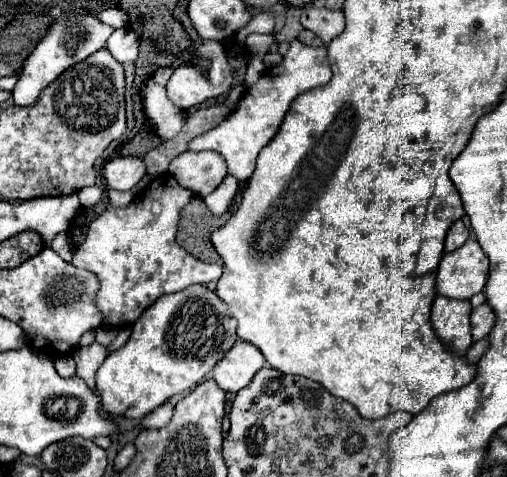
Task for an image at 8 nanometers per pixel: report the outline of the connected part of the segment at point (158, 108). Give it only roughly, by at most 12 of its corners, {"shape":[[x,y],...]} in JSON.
{"shape":[[148,78],[142,86],[146,116],[164,140],[184,126],[166,88]]}

